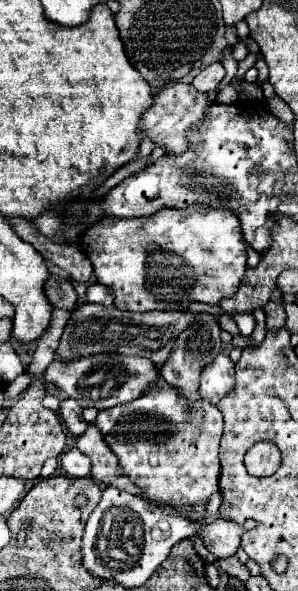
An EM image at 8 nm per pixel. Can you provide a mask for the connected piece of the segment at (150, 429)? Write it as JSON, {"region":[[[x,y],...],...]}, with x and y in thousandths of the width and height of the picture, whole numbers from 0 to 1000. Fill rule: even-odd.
{"region":[[[534,645],[466,675],[332,695],[319,719],[339,726],[359,753],[399,773],[426,807],[507,844],[594,861],[634,861],[735,827],[735,743],[748,706],[701,679],[628,685],[554,645]]]}

